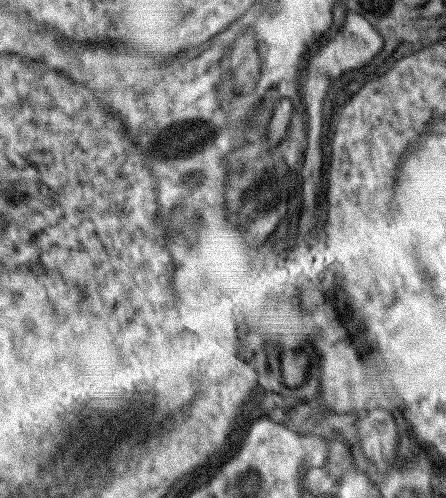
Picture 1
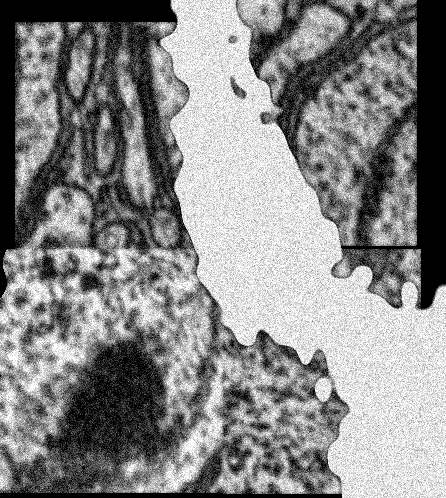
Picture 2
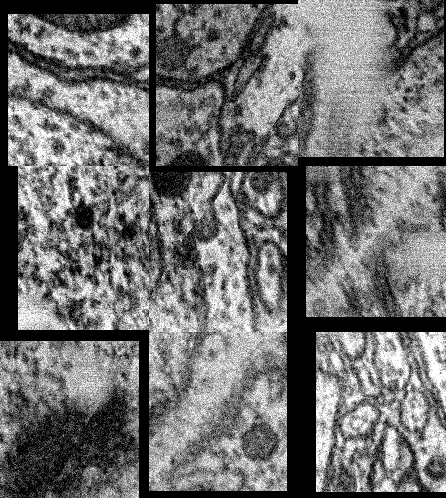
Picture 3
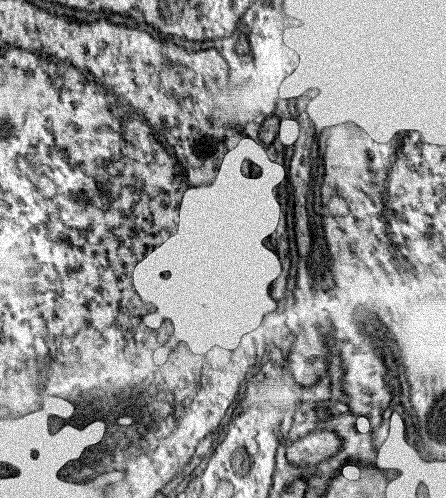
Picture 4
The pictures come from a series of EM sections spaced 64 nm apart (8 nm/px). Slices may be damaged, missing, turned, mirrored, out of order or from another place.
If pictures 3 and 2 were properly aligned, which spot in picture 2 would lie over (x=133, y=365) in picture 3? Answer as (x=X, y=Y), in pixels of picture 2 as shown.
(x=163, y=331)

